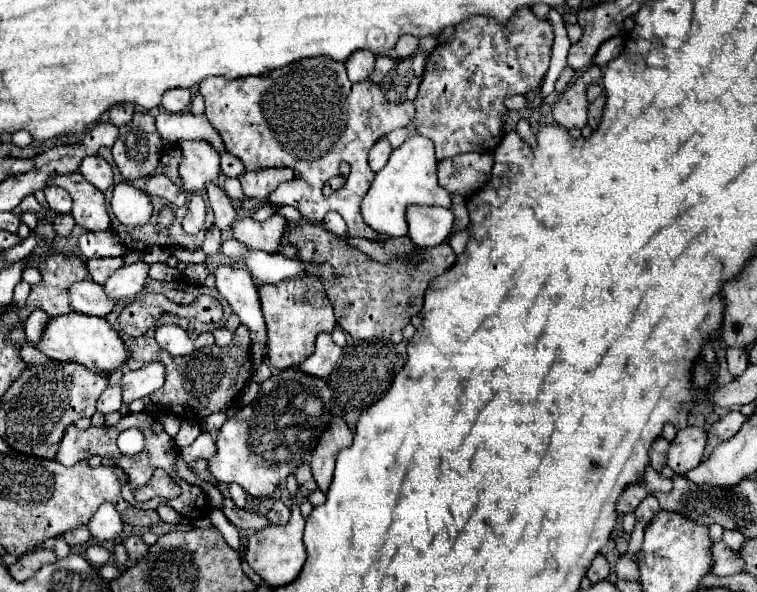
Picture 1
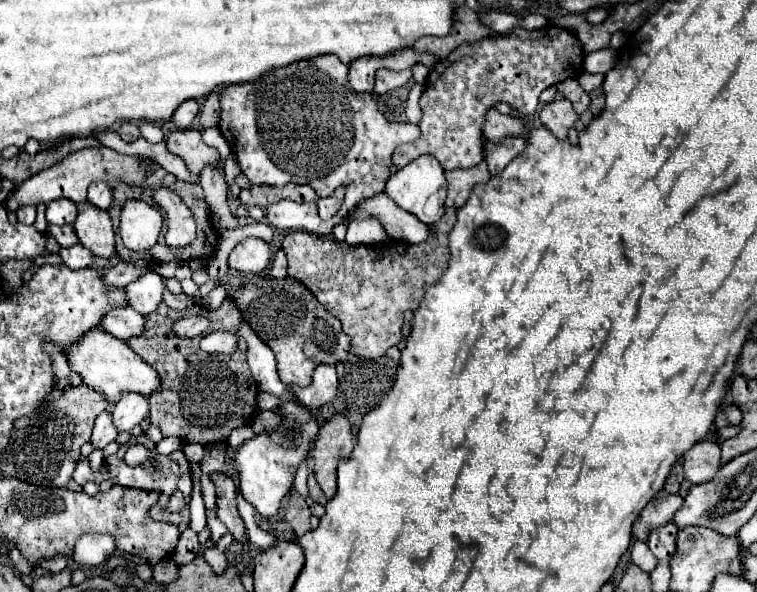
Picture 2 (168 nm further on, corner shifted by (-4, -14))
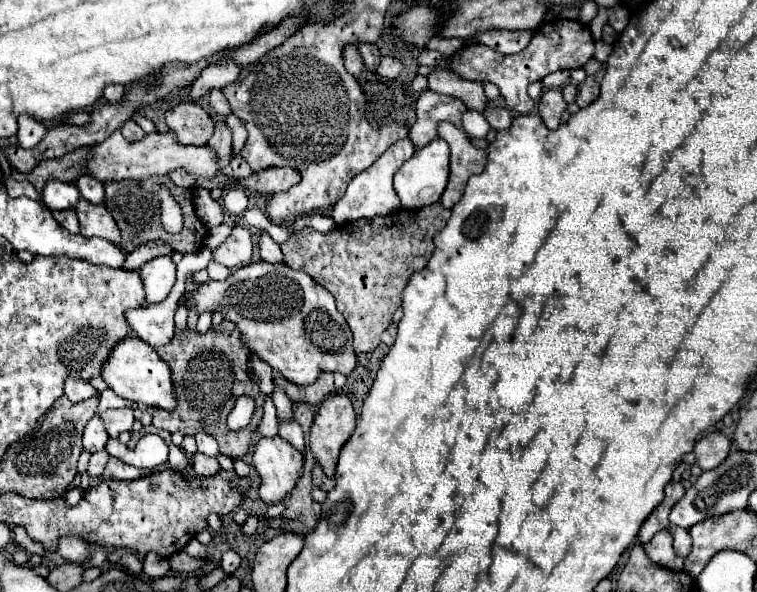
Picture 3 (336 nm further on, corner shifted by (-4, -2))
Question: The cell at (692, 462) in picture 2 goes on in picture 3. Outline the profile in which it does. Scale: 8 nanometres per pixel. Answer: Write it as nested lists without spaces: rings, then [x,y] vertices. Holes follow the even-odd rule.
[[[710,432],[702,436],[694,446],[696,466],[702,470],[712,470],[724,462],[724,458],[730,452],[730,440],[722,432]]]

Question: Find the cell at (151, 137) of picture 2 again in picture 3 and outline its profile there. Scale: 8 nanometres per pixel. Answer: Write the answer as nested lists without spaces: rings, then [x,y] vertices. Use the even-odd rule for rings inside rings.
[[[110,84],[108,88],[104,88],[104,98],[106,98],[108,102],[122,102],[122,98],[124,98],[122,92],[126,92],[124,86],[114,86],[114,84]]]

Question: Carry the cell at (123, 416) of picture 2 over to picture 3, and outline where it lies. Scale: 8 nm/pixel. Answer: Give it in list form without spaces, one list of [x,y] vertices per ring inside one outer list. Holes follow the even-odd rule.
[[[118,408],[118,410],[108,410],[102,414],[104,426],[110,436],[118,438],[122,432],[130,432],[132,422],[134,422],[134,410],[132,408]]]

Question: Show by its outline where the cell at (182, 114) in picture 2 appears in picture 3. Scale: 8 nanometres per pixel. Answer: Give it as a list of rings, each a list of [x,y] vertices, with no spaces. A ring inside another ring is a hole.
[[[208,64],[198,80],[194,80],[194,84],[190,86],[190,100],[196,102],[200,100],[208,90],[212,88],[224,88],[226,84],[232,84],[240,74],[240,68],[236,68],[236,64],[226,64],[226,66],[220,66],[220,64]]]

